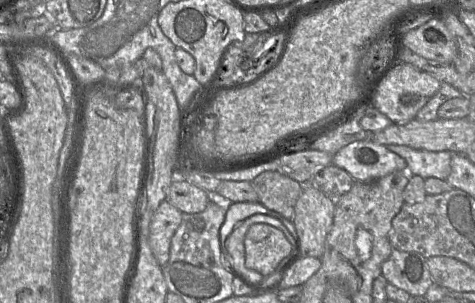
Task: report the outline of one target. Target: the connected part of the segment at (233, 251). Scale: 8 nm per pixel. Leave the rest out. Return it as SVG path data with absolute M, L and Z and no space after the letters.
M254 214L234 228L225 242L226 254L232 259L234 268L253 282L263 280L264 275L256 270L249 269L244 264L244 239L250 226L256 223L269 224L281 230L292 244L292 236L287 227L279 219L266 214Z

